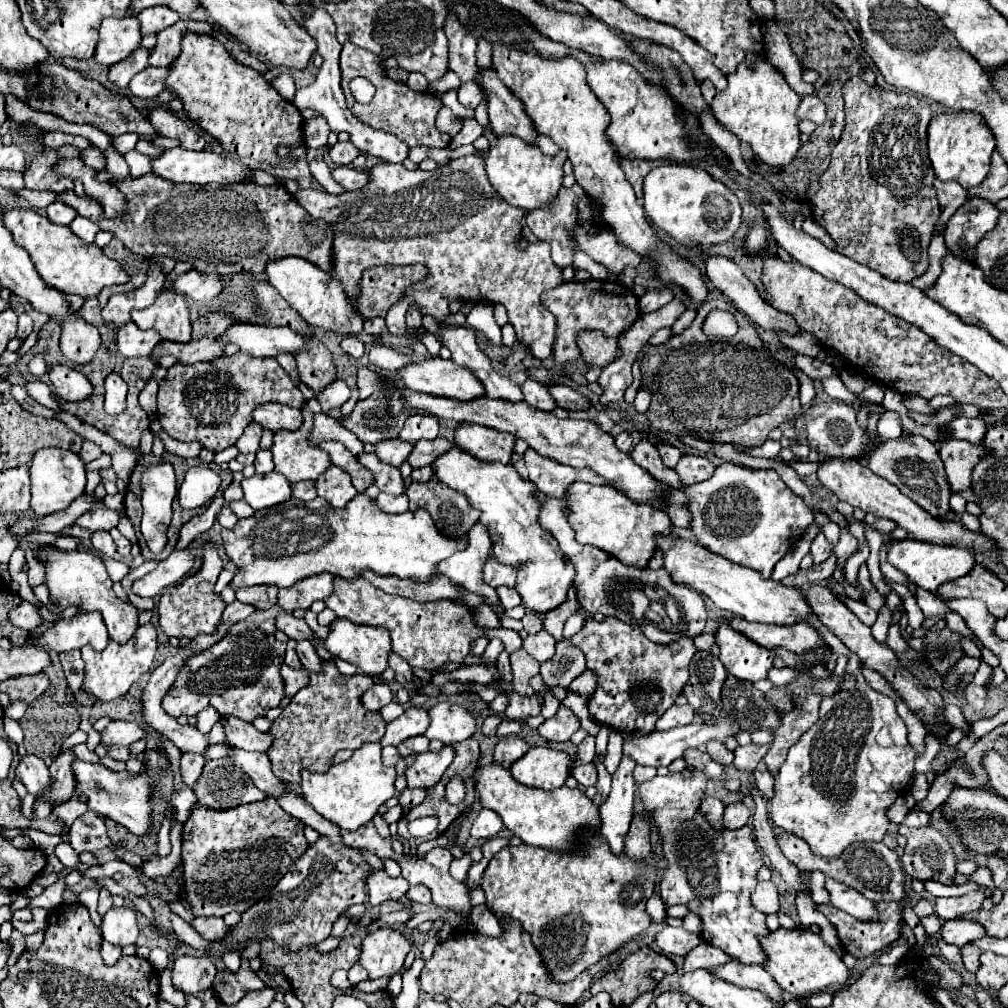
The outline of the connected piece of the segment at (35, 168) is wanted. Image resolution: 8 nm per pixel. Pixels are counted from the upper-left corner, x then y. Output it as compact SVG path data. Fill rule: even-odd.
M44 150L38 153L30 163L30 167L24 171L24 183L28 189L36 191L64 191L70 189L70 179L60 177L54 171L56 165L56 151Z

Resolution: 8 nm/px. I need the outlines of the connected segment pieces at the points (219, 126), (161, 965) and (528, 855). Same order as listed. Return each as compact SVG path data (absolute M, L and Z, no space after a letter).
M184 35L182 53L170 65L166 87L182 99L188 117L218 139L224 153L230 157L276 165L280 163L276 155L278 145L304 145L300 111L290 101L282 99L258 71L234 61L226 47L212 35Z
M155 947L151 950L148 961L156 971L160 972L167 966L168 954L164 948Z
M636 813L620 855L610 851L602 835L584 835L578 851L564 851L564 855L528 845L506 847L490 859L482 877L486 905L498 915L520 921L532 935L552 977L568 983L576 973L650 927L646 901L660 881L660 863L652 853L650 829L648 815Z

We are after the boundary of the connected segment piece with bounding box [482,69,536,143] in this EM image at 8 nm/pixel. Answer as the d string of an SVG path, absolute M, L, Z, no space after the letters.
M494 69L482 71L482 87L488 95L488 115L496 137L516 135L528 143L536 141L536 129L528 119L524 105L514 97L514 93L498 79Z

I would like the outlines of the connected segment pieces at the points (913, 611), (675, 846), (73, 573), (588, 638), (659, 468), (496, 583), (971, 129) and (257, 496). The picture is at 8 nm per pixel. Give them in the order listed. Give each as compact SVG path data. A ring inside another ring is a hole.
M884 578L884 581L888 585L890 585L890 587L900 595L900 597L902 597L904 607L908 615L909 626L913 630L919 629L925 617L920 608L918 607L916 597L911 594L911 592L906 586L891 582L886 578Z
M694 771L692 779L682 779L680 773L670 773L668 777L654 777L650 783L640 785L640 797L646 805L646 813L652 819L652 825L658 829L658 833L664 839L664 857L668 861L668 869L664 871L662 881L658 883L660 897L666 905L686 905L692 913L700 915L702 919L702 939L714 947L720 947L726 955L734 957L736 961L744 965L764 965L766 955L760 947L758 937L768 935L766 927L766 915L756 911L750 903L750 895L756 887L756 873L764 865L760 861L760 851L754 843L752 829L742 827L736 831L724 829L714 831L708 821L698 811L700 801L704 797L706 789L706 775L702 771Z
M46 545L42 547L40 559L46 569L46 585L50 589L50 597L56 601L60 609L76 605L82 611L100 611L108 627L110 639L116 643L126 643L136 633L138 611L130 603L116 597L106 567L98 555L90 555L84 551L62 551L52 545Z
M606 617L604 621L588 619L582 631L572 637L572 641L584 651L588 669L598 675L596 689L588 699L590 715L606 727L630 733L652 731L656 719L660 719L660 715L670 705L674 705L676 697L682 693L682 687L690 677L688 665L696 653L692 639L678 639L668 645L652 643L642 635L640 629L612 617Z
M638 443L632 449L632 459L640 467L644 467L656 481L660 481L668 487L676 487L676 489L684 487L684 483L680 483L680 477L676 475L676 471L670 467L664 467L664 463L662 463L662 459L652 443Z
M494 555L488 557L488 561L484 563L484 583L488 583L490 587L500 587L506 585L510 589L516 587L516 575L518 575L518 567L510 567L500 563Z
M974 111L934 113L928 125L928 157L940 181L958 181L964 189L978 187L990 169L990 155L994 151L994 135L984 123L982 115Z
M276 471L242 479L242 489L244 489L244 499L252 509L274 507L292 497L292 483Z

